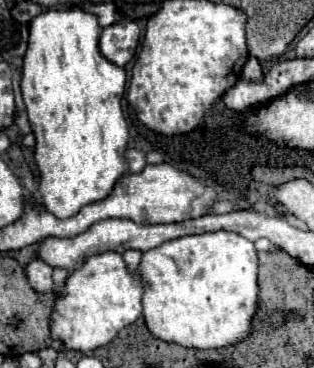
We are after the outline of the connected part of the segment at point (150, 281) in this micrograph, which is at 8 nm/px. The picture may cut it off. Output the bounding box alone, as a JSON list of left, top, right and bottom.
[139,232,259,350]

